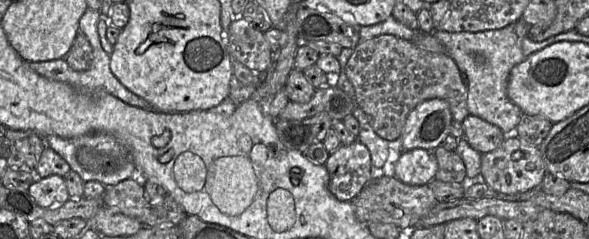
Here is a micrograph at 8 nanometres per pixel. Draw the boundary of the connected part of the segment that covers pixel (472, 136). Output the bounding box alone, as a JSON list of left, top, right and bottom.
[461,115,505,153]

